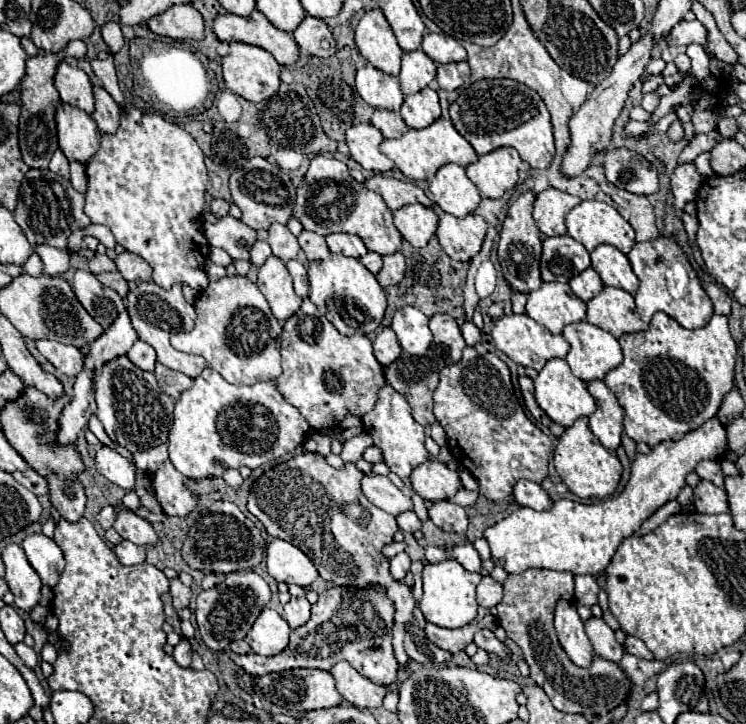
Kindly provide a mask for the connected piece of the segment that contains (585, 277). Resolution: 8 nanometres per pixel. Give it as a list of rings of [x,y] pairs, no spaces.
[[[589,267],[583,273],[579,273],[577,277],[573,277],[569,281],[569,287],[581,301],[589,301],[589,299],[593,299],[595,295],[601,293],[603,283],[601,283],[599,273],[593,267]]]

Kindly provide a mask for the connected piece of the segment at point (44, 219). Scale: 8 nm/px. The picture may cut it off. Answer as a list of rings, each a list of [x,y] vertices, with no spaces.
[[[29,169],[21,181],[21,193],[15,209],[15,221],[23,229],[29,243],[35,245],[51,245],[57,249],[67,247],[67,237],[91,225],[91,219],[83,213],[85,195],[73,189],[71,181],[59,177],[57,173],[51,173],[49,169]]]

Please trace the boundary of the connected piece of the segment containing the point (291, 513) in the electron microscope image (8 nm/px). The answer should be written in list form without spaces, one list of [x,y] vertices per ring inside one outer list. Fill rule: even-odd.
[[[301,453],[271,467],[253,483],[247,509],[265,525],[271,537],[289,541],[311,557],[325,581],[351,587],[367,587],[371,583],[383,585],[397,609],[393,625],[395,657],[399,669],[407,669],[409,657],[403,649],[403,637],[405,627],[413,621],[415,597],[407,585],[389,575],[389,561],[381,555],[381,547],[393,541],[393,533],[399,527],[395,517],[367,501],[361,491],[361,479],[363,473],[353,463],[337,471],[329,467],[319,453]]]

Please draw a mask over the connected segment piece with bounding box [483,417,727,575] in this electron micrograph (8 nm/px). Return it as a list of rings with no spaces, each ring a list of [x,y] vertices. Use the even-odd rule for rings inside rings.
[[[711,417],[679,441],[661,441],[649,455],[637,453],[631,461],[631,477],[617,497],[607,497],[591,505],[561,499],[555,501],[549,511],[519,507],[509,517],[487,527],[483,537],[489,543],[491,559],[495,565],[503,565],[507,573],[523,573],[531,567],[541,567],[571,571],[575,575],[595,575],[609,565],[625,537],[631,537],[647,517],[679,495],[685,487],[685,477],[693,471],[693,459],[695,463],[703,459],[721,461],[725,455],[727,431],[717,417]]]

